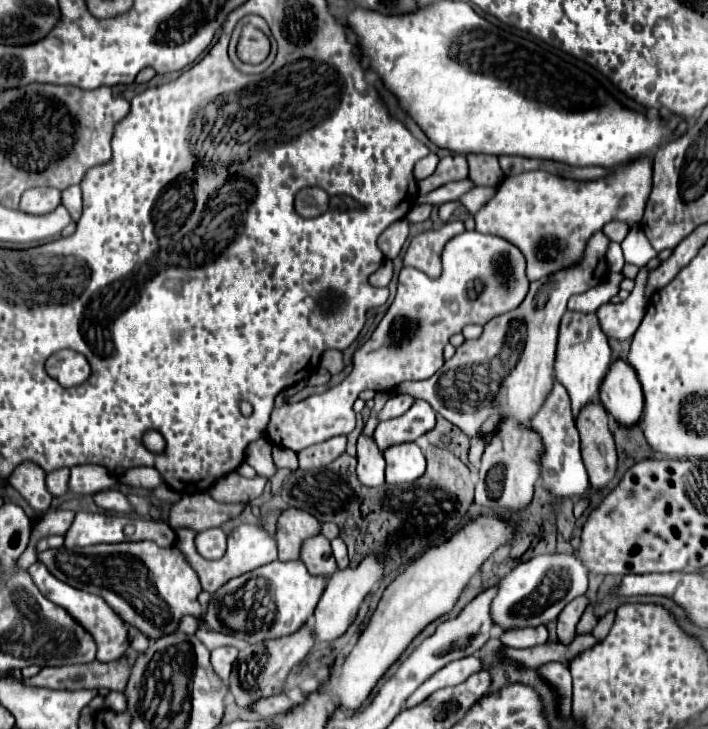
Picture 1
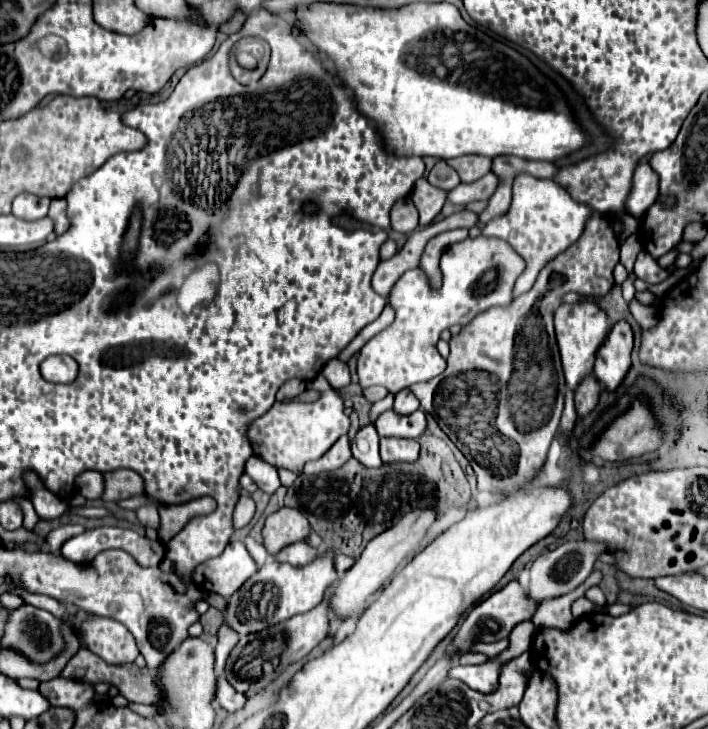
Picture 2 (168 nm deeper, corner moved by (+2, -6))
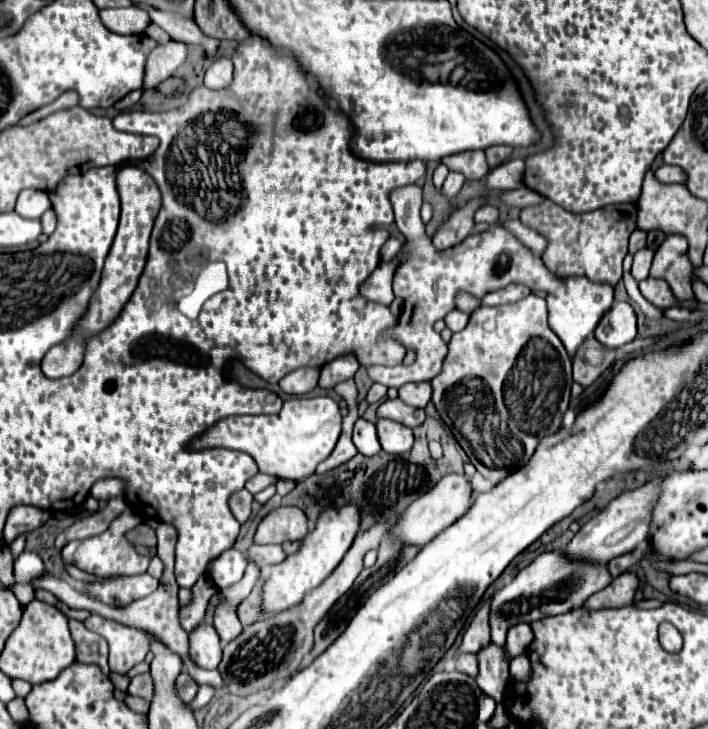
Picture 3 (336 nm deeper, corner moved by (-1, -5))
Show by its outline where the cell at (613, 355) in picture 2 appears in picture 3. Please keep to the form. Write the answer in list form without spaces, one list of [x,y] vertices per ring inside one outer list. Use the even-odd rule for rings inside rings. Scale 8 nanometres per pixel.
[[[615,302],[609,308],[607,316],[603,316],[603,320],[599,322],[599,328],[595,328],[595,338],[609,348],[623,346],[623,344],[631,342],[635,336],[637,336],[635,310],[627,302]],[[605,326],[611,326],[613,330],[609,334],[605,334]]]

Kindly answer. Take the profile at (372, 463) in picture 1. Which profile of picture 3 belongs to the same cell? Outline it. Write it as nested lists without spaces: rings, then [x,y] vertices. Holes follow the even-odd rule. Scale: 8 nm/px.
[[[359,418],[359,420],[355,422],[355,428],[353,428],[353,444],[357,446],[357,450],[359,450],[361,454],[365,454],[365,456],[375,456],[375,454],[381,450],[375,424],[371,424],[371,422],[365,420],[365,418]]]

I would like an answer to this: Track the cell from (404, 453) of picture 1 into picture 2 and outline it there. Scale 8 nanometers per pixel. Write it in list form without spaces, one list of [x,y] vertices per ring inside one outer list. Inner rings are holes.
[[[380,439],[380,457],[384,463],[410,463],[420,453],[418,441],[412,439]]]

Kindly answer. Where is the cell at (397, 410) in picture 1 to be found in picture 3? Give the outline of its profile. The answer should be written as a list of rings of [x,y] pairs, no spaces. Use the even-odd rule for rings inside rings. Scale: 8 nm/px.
[[[409,382],[409,384],[403,384],[399,388],[399,398],[405,402],[405,404],[411,404],[415,408],[425,408],[427,402],[431,400],[431,384],[429,382]]]

